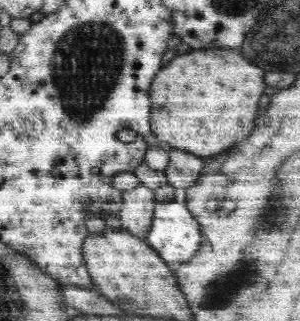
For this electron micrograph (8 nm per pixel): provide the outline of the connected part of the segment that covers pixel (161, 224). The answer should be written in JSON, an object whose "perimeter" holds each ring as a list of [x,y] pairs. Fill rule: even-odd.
{"perimeter":[[[175,200],[155,205],[151,230],[144,239],[165,262],[183,262],[193,256],[199,246],[201,232],[185,204]]]}

